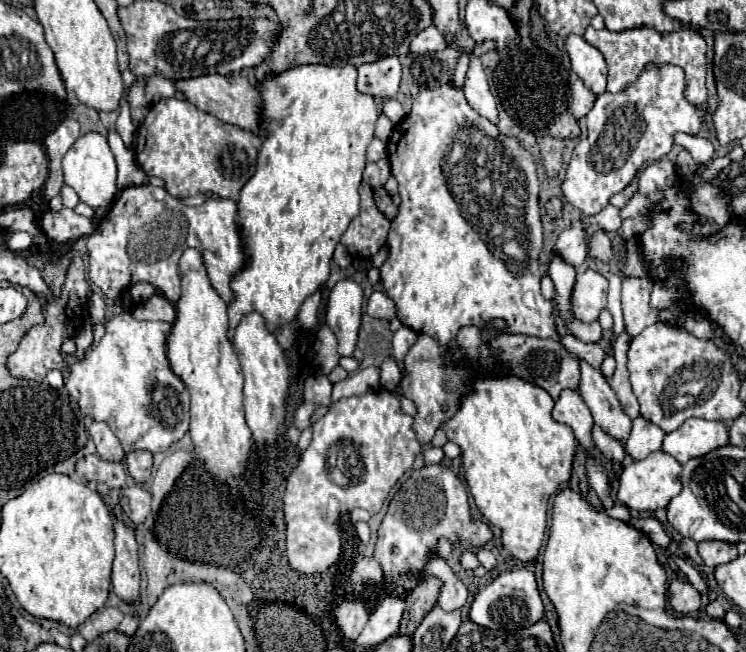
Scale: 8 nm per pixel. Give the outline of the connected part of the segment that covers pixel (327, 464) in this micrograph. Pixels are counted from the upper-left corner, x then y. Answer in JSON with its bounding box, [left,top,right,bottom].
[284,391,420,575]

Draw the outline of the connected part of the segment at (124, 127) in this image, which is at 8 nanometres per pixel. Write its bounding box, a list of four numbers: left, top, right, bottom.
[116,99,136,149]

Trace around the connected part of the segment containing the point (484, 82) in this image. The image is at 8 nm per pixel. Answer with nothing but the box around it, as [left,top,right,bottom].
[464,55,498,123]

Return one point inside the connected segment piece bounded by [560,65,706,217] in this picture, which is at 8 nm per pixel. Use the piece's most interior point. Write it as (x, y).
(624, 131)

